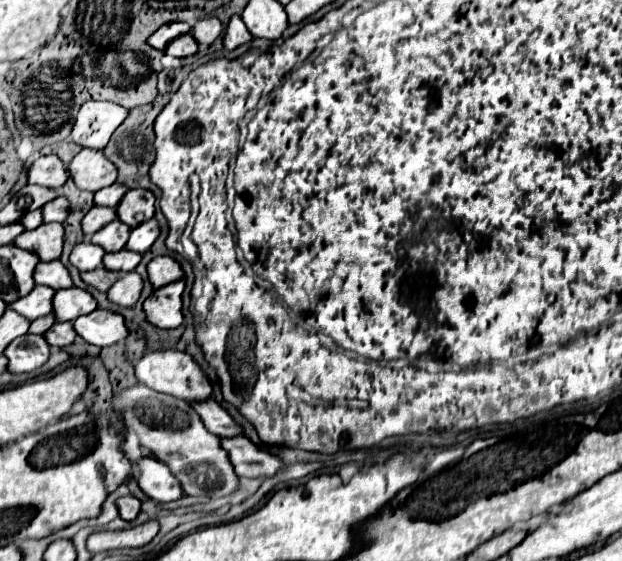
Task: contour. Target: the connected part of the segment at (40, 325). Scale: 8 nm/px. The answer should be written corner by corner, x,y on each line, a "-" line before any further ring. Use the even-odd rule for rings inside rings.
46,315
46,317
40,317
36,321
32,321
30,325
30,333
38,333
38,335
44,335
52,325
54,325
54,315

